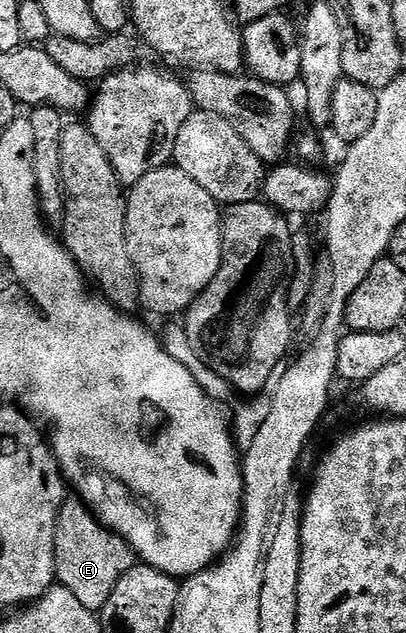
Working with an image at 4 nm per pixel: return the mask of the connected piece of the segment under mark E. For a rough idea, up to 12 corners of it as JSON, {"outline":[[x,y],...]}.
{"outline":[[65,497],[56,582],[98,612],[137,565],[128,542]]}

